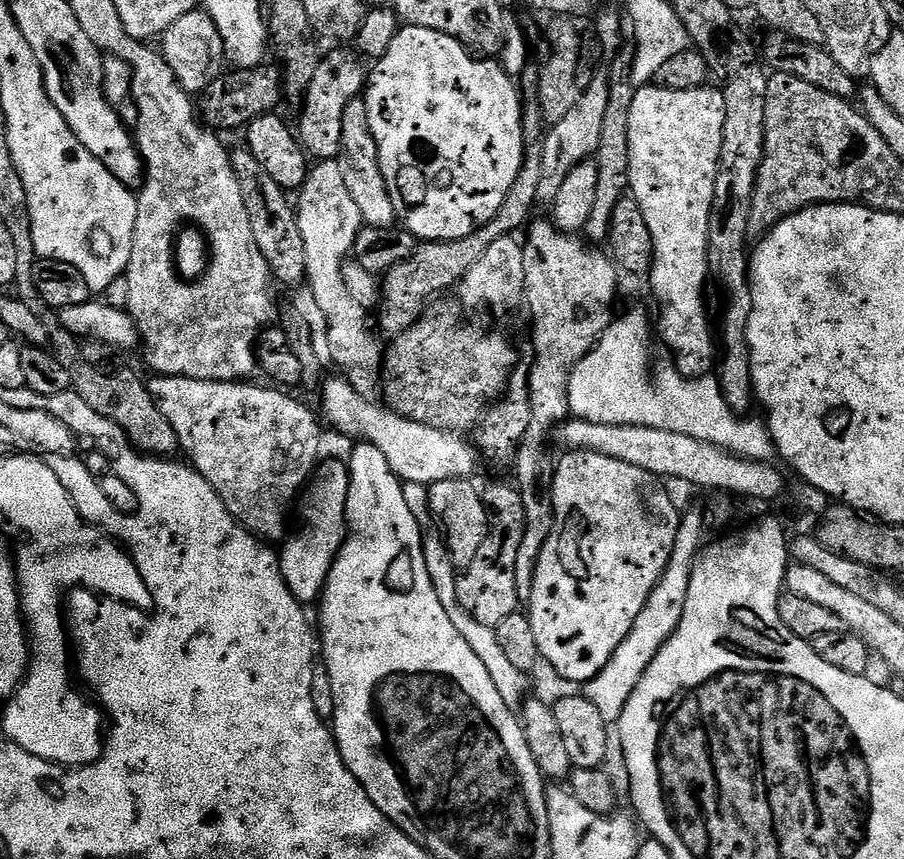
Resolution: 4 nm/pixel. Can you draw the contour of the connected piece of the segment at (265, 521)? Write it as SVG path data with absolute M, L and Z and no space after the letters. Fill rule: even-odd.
M185 376L156 378L150 384L151 394L158 394L155 400L160 413L170 414L170 426L174 426L177 441L186 434L216 434L218 456L216 464L208 464L206 479L219 490L228 513L236 517L254 536L268 542L283 541L290 524L290 509L298 493L309 483L310 477L322 460L320 454L320 424L304 404L299 404L284 390L275 387L255 388L252 382L213 382L211 380L188 380Z

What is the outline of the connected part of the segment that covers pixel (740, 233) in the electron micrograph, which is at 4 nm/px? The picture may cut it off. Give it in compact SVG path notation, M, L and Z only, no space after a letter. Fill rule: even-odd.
M734 170L734 172L736 172L736 174L732 174L732 178L734 178L734 186L730 186L730 190L732 190L732 192L730 192L730 200L728 200L728 202L724 202L724 205L723 204L712 205L710 226L708 227L708 236L707 236L707 262L708 262L709 277L714 282L716 280L719 283L718 286L721 292L727 297L726 300L727 310L722 320L722 346L724 348L722 356L724 358L724 361L722 361L720 364L720 372L718 371L718 379L720 381L721 389L722 391L724 391L725 400L727 400L728 404L732 407L732 409L735 409L737 413L744 414L749 411L747 410L747 408L750 407L751 404L754 404L754 393L752 390L752 354L749 350L749 344L748 344L748 324L750 314L753 312L753 294L751 289L751 283L748 277L748 273L750 270L750 262L748 259L748 252L745 246L746 246L746 238L748 238L749 235L748 222L749 222L750 210L752 209L752 194L756 186L756 179L752 177L752 170Z

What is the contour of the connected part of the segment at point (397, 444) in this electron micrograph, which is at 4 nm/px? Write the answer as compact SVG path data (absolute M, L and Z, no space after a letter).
M344 378L325 379L322 384L324 392L324 412L328 420L340 432L348 436L360 436L365 441L378 446L386 454L390 466L396 471L401 481L410 484L437 484L443 480L459 480L471 477L476 468L477 449L464 441L465 437L446 428L435 428L429 424L419 424L400 416L373 402L359 396L352 385Z

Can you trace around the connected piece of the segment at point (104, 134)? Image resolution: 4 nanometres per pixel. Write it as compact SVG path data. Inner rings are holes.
M45 64L42 74L52 105L62 114L74 136L124 185L128 185L128 180L136 180L136 188L141 187L146 175L144 161L133 133L122 121L117 109L104 96L96 96L96 92L76 92L76 96L68 96L60 84L72 84L68 76L76 76L76 72L64 72L64 68L56 68L56 64Z

